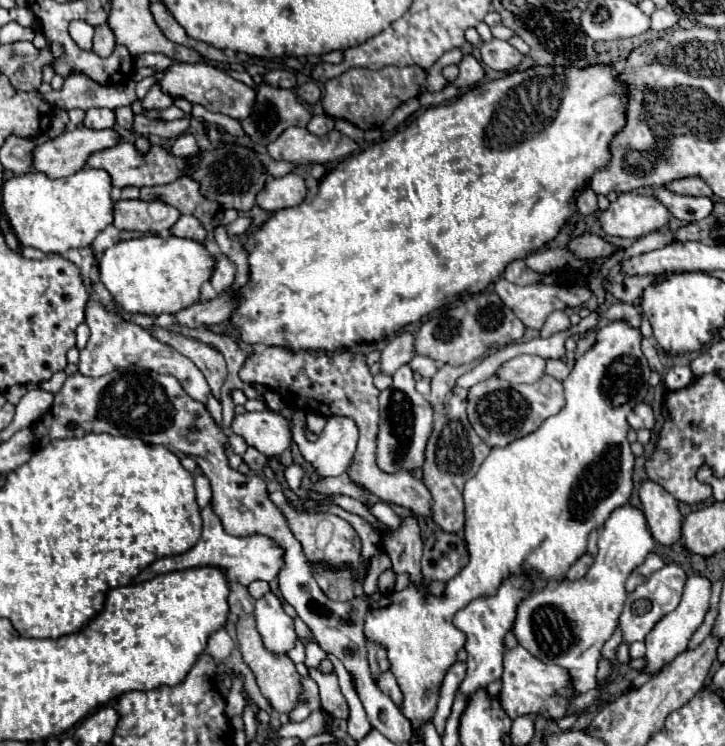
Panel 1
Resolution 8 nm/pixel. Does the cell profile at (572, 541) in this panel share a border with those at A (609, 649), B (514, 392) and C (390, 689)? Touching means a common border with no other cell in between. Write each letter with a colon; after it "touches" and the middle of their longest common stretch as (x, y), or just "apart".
A: apart
B: touches (540, 424)
C: touches (399, 686)

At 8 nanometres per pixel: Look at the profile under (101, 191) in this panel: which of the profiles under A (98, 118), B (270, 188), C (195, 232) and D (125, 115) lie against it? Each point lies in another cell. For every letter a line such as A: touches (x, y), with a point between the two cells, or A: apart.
A: apart
B: apart
C: apart
D: apart

